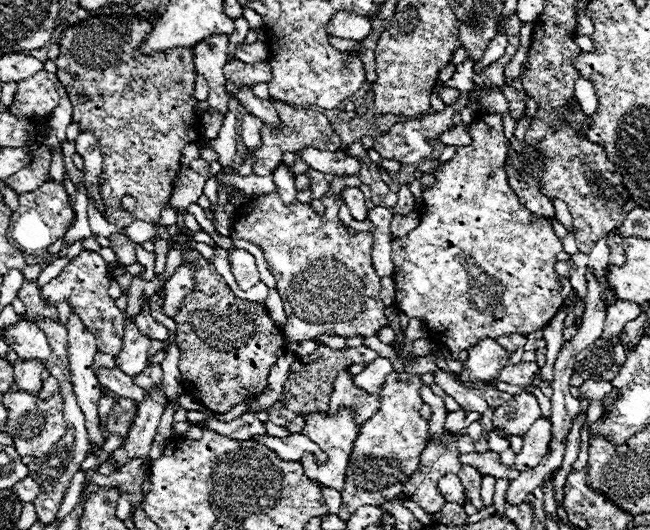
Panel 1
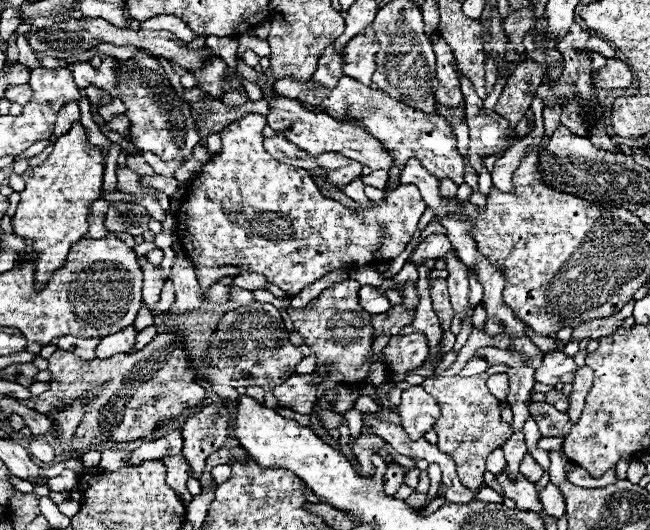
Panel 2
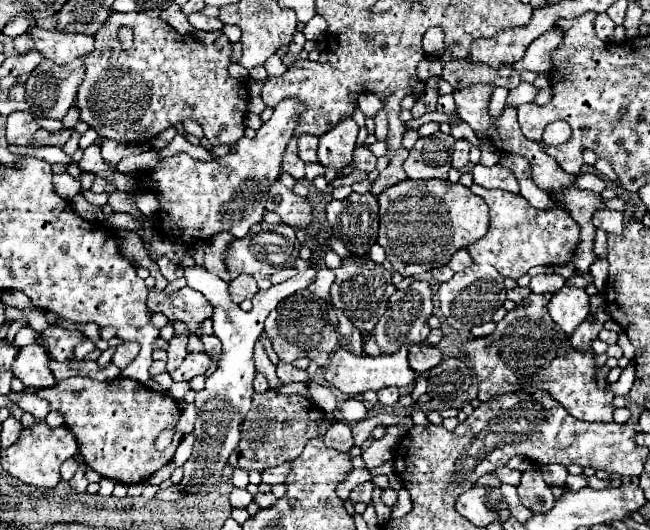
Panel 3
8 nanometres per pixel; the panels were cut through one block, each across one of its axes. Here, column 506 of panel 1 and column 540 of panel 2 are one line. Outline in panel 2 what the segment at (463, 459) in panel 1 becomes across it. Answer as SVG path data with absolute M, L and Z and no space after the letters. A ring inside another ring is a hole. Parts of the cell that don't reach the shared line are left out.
M526 454L524 460L522 460L522 464L520 464L520 474L522 474L526 480L530 480L530 482L538 482L538 480L542 478L544 470L536 464L536 460L534 460L530 454Z

